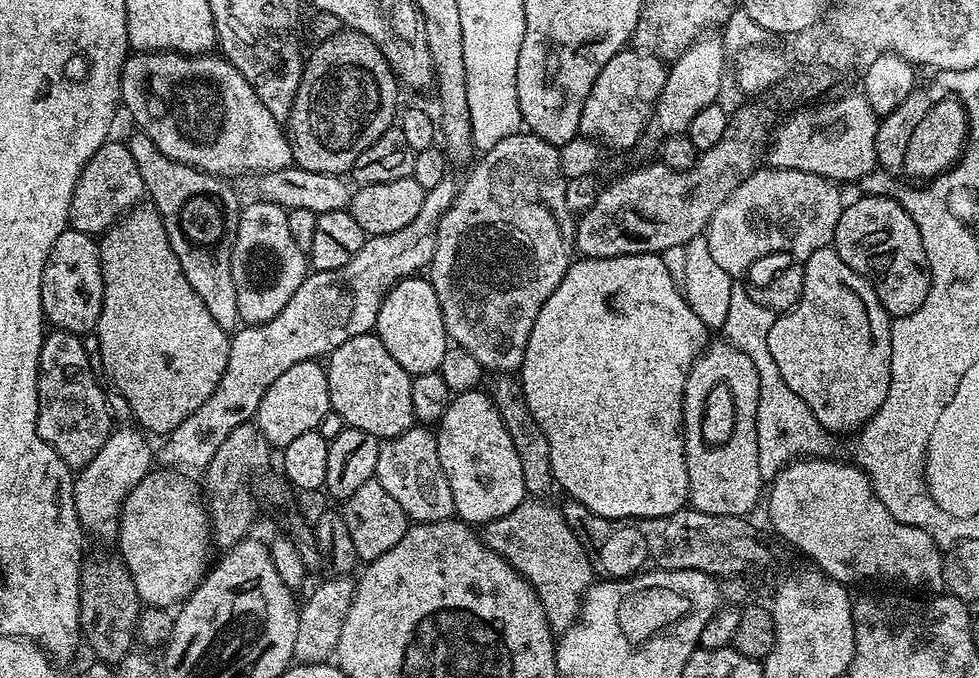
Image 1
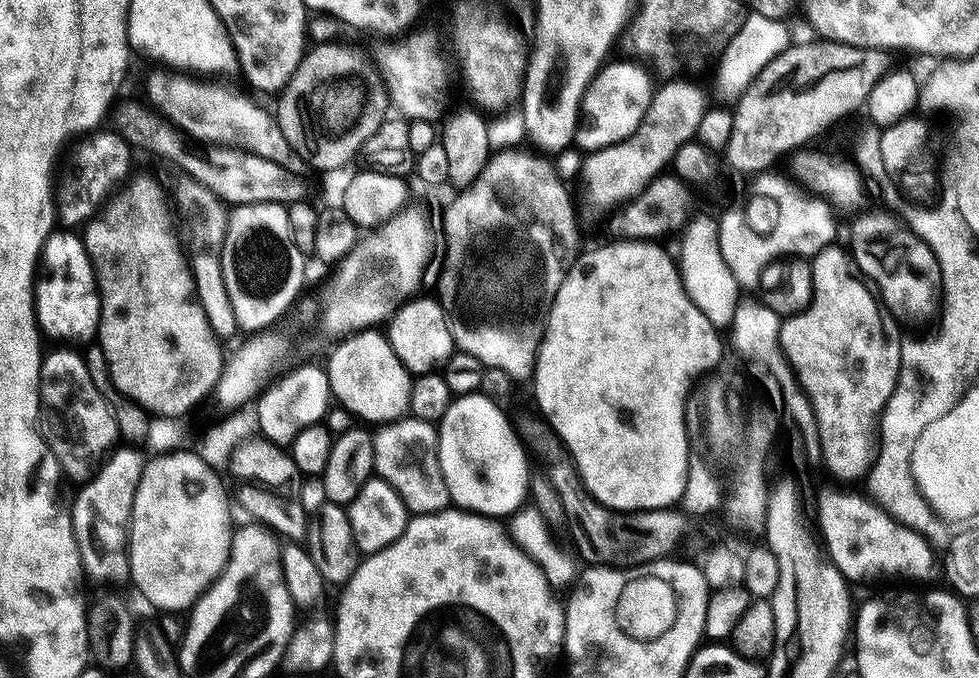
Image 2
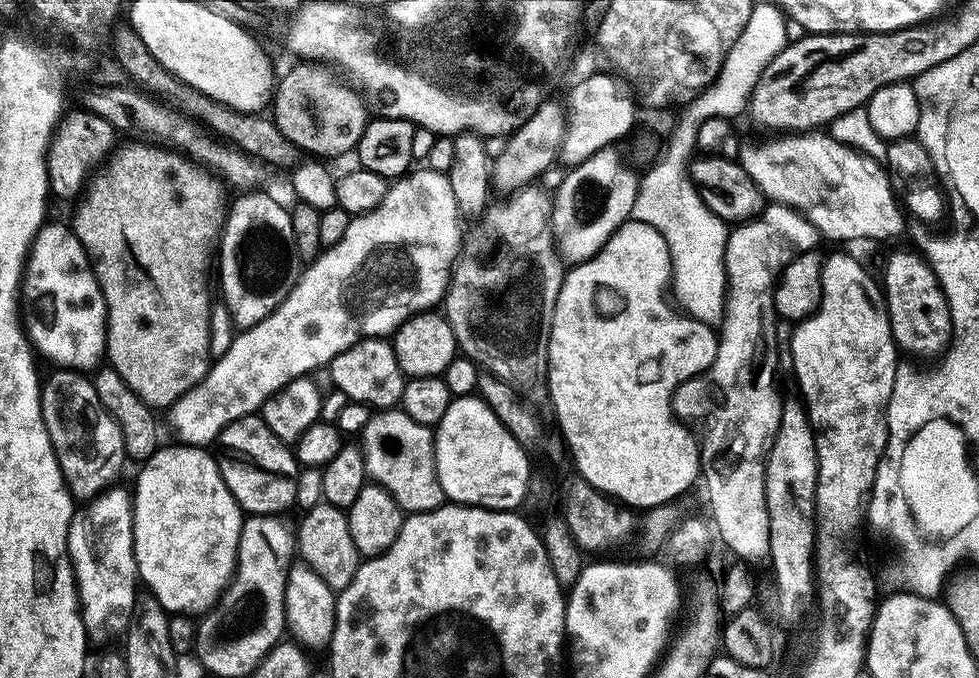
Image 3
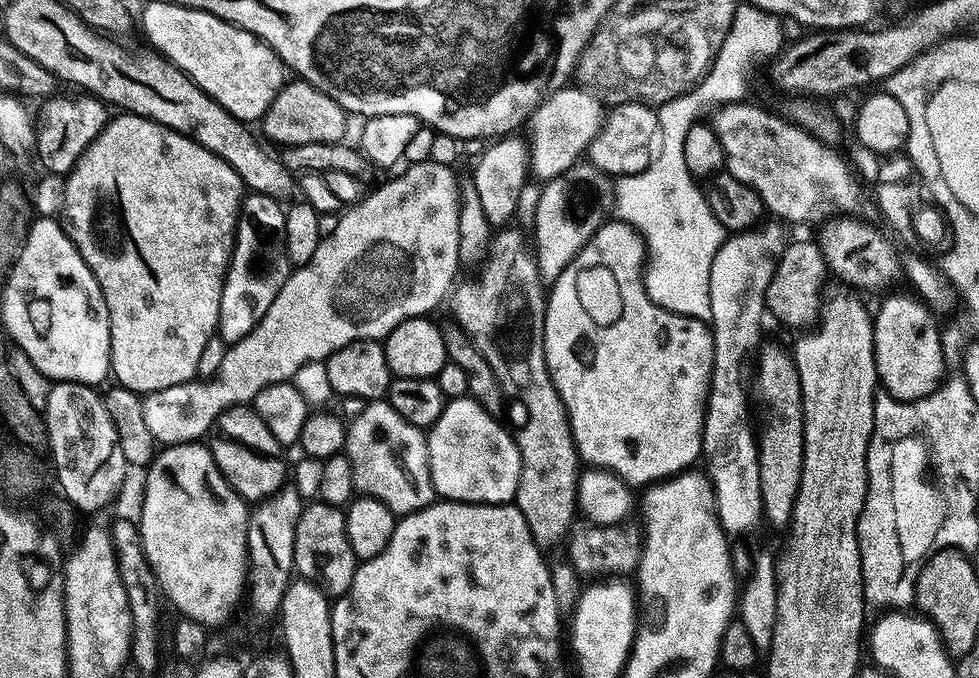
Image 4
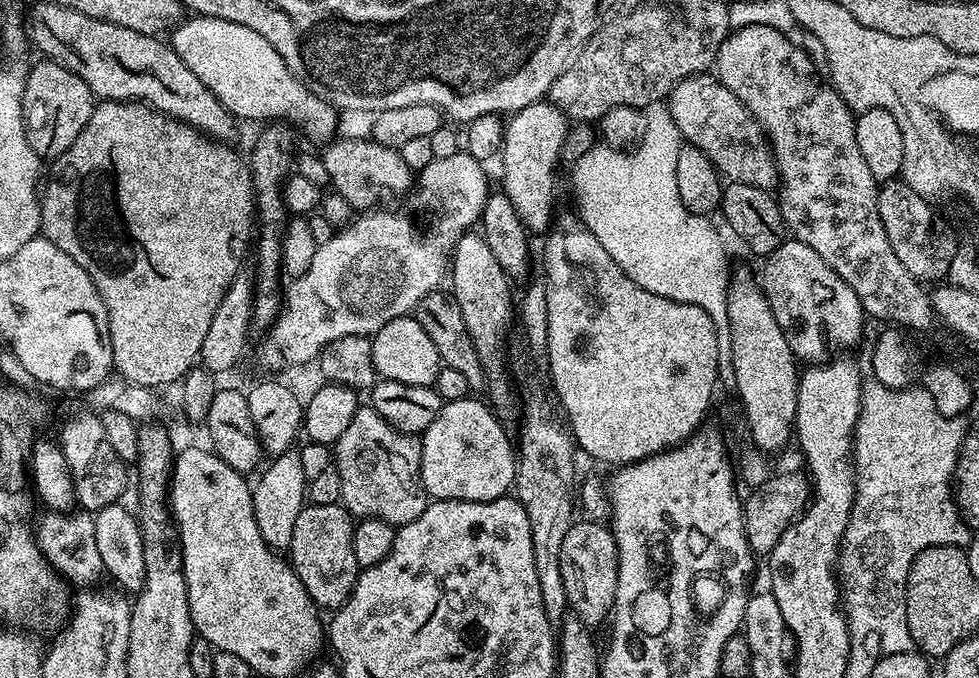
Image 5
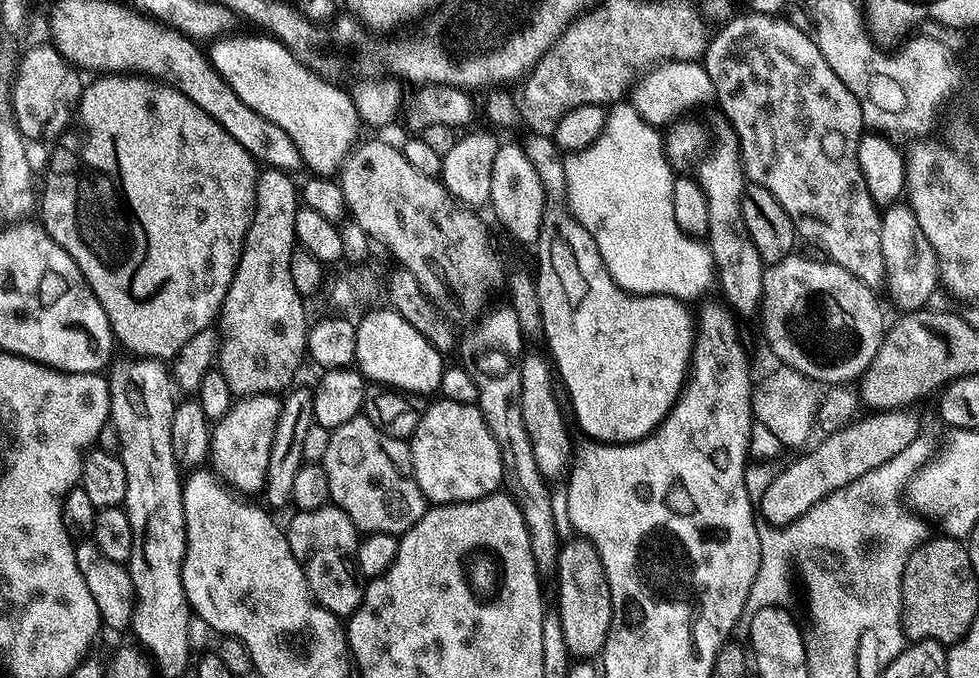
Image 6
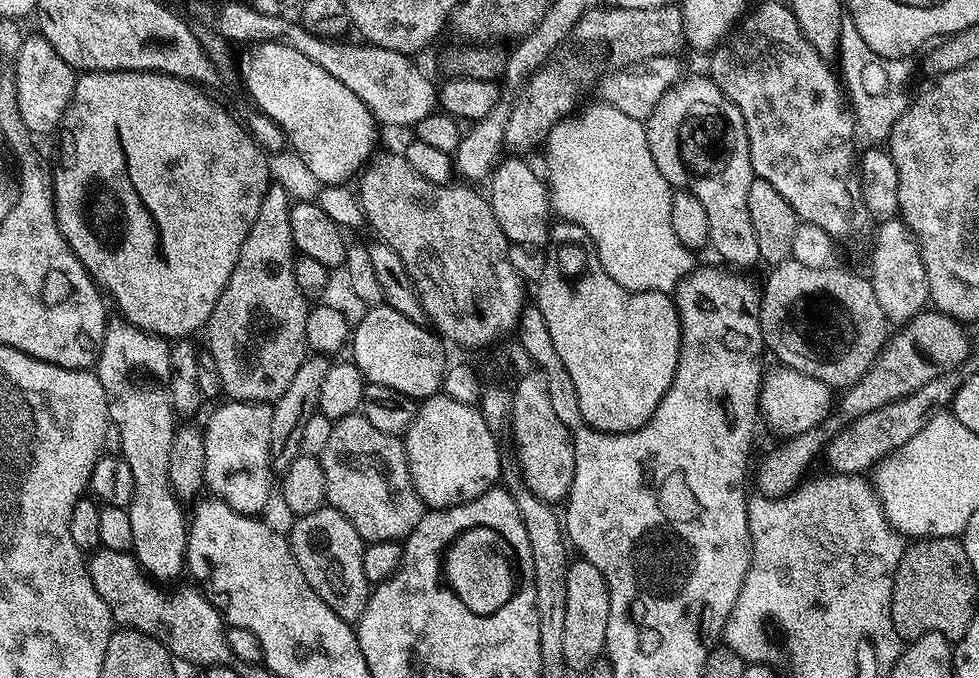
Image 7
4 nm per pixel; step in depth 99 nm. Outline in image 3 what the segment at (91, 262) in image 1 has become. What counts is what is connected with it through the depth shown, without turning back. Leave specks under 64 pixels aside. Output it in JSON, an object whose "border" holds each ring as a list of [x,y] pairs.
{"border":[[[45,223],[40,229],[28,253],[24,265],[22,283],[18,289],[22,297],[22,323],[29,341],[37,353],[40,352],[56,366],[64,370],[95,369],[105,359],[108,338],[108,308],[104,305],[104,295],[96,280],[88,253],[67,223]]]}

